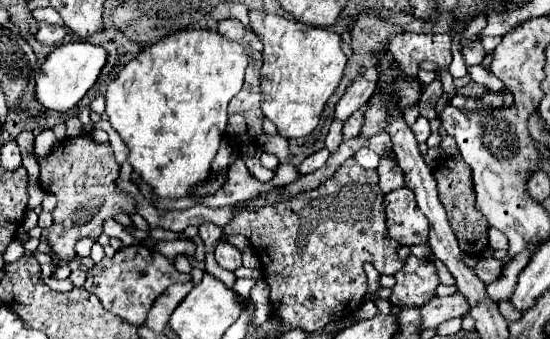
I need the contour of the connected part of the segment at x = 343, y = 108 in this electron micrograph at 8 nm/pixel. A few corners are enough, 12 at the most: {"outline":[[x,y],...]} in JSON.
{"outline":[[359,77],[339,99],[333,119],[345,123],[369,101],[377,83]]}

